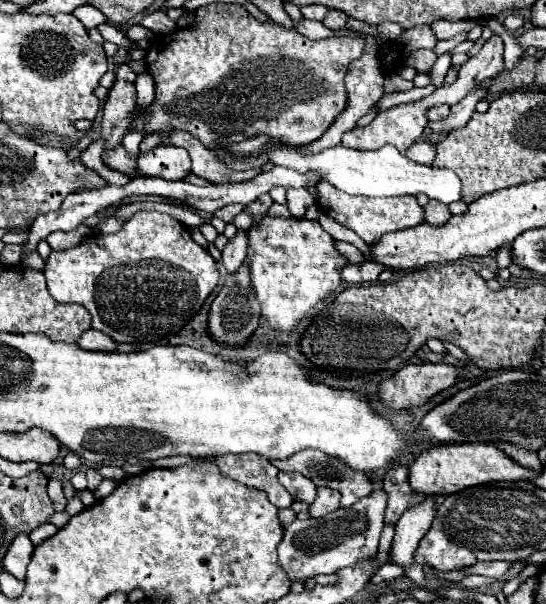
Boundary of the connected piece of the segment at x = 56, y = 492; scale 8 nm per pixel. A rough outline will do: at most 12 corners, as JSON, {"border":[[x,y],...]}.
{"border":[[51,479],[47,493],[55,503],[55,511],[63,511],[67,499],[61,481]]}

